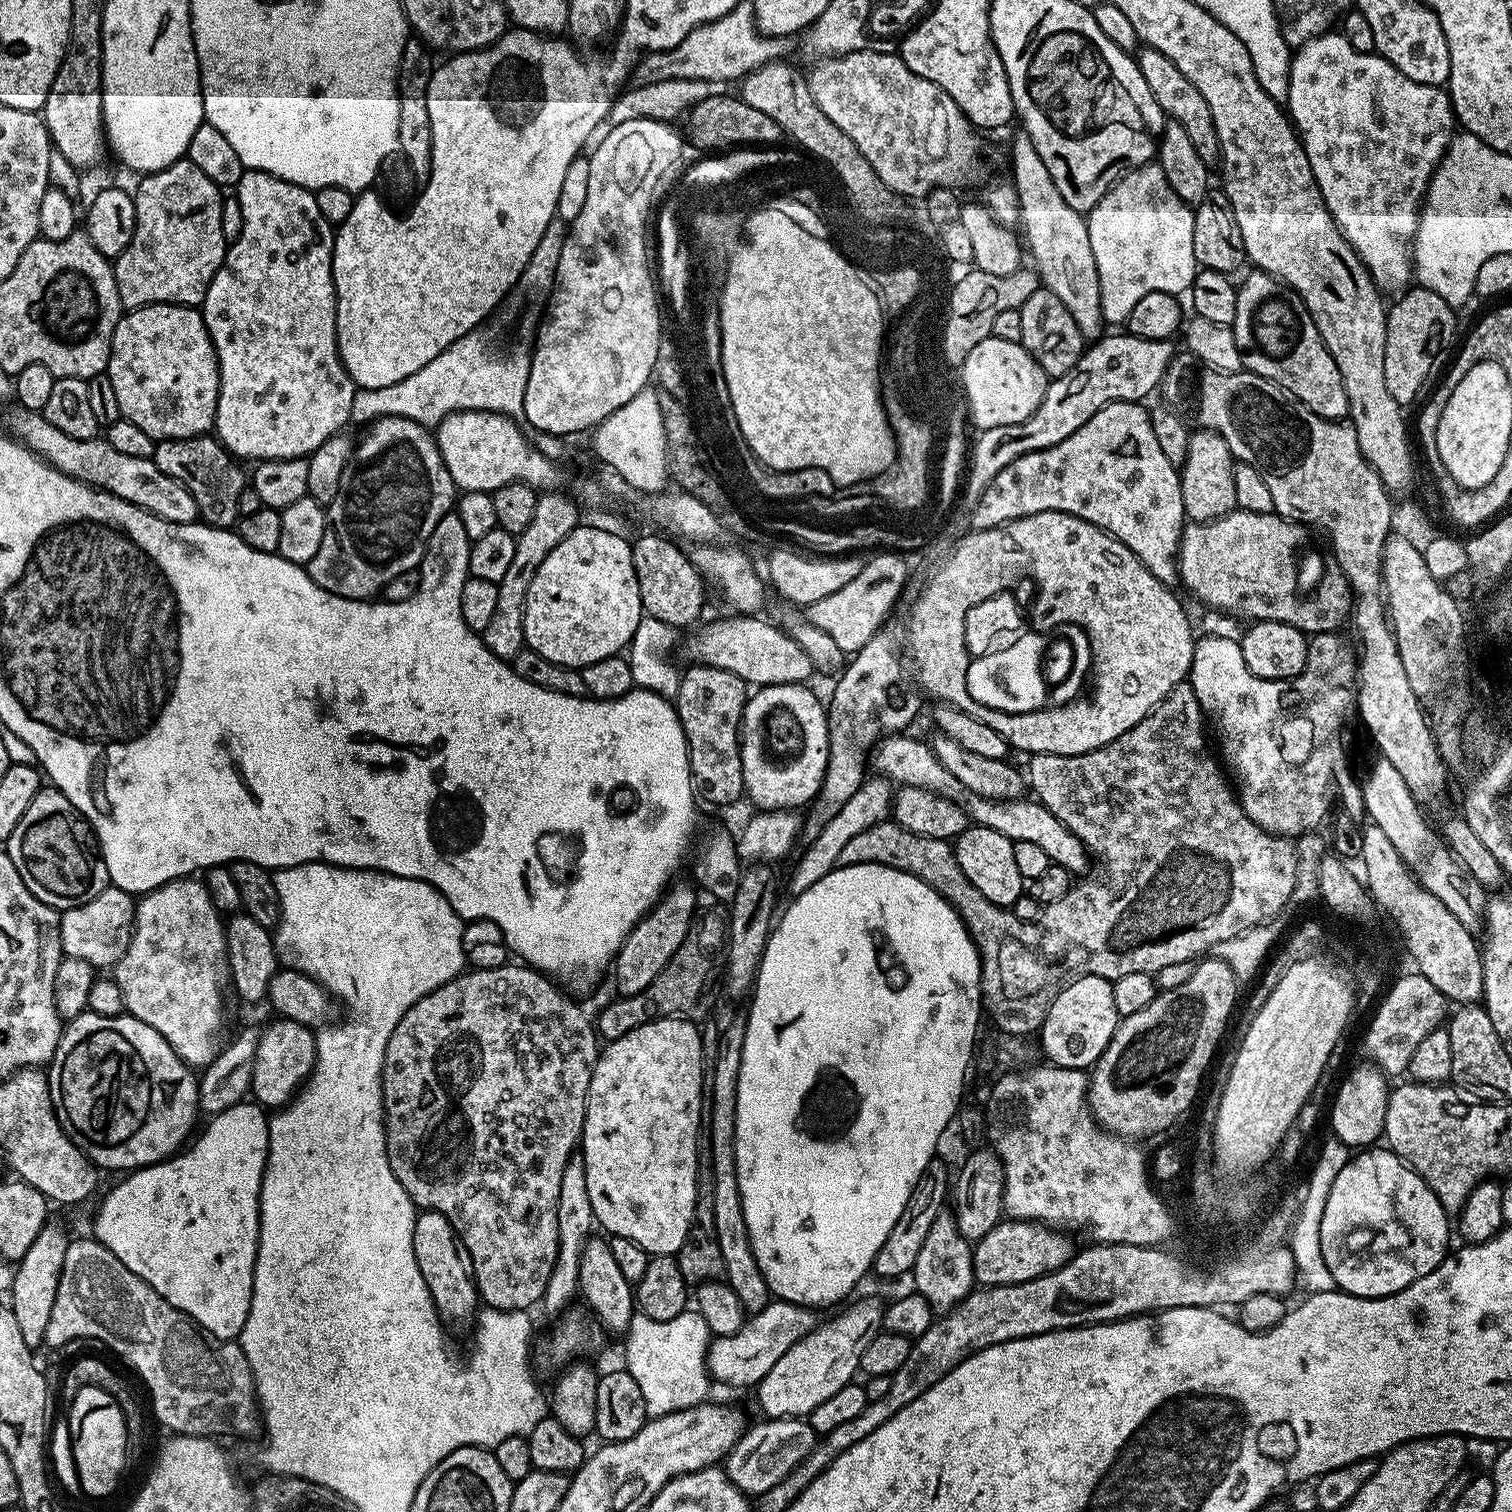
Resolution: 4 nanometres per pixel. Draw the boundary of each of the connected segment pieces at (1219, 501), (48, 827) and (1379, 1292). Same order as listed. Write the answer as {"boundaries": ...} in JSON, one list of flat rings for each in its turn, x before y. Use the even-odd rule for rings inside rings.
{"boundaries":[[[1208,428,1193,431,1190,436,1190,444,1186,446,1186,462,1178,471,1182,486,1182,506,1184,515,1189,521,1205,524,1237,511,1234,498,1234,457,1230,446,1226,446,1226,438,1222,438,1216,432,1211,432]],[[41,787,26,814,22,814,22,822,14,826,14,834,6,841,6,851,30,894,51,908,76,908,109,887,106,862,92,825,54,787]],[[1384,1146,1360,1150,1342,1167,1326,1199,1321,1222,1322,1258,1339,1291,1365,1298,1393,1296,1443,1262,1450,1251,1448,1220,1449,1213,1445,1212,1442,1202,1438,1202,1434,1190,1430,1190,1424,1179,1395,1152]]]}

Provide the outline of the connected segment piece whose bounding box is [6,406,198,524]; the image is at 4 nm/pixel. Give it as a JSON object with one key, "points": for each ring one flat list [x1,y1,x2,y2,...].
{"points":[[12,406,9,410,6,428,15,439,48,464,54,465,62,474,72,476,83,484,91,484,102,492,114,494,164,520,179,524,197,523,196,503,190,490,186,490,186,486,180,481,170,478,170,474,162,474,162,470,158,470,152,459,130,458,127,454,121,454,114,450,114,446,110,446,107,438,70,438,70,434,62,434,58,426,51,424,43,412,31,412,19,406]]}

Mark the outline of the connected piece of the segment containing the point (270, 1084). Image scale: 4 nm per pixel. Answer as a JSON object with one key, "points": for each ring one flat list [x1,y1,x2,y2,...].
{"points":[[276,1018,273,1021,273,1024,268,1029,263,1029,260,1032,258,1038,258,1046,254,1054,254,1066,252,1067,250,1092,255,1103,268,1110,279,1110,295,1097,298,1089,312,1074,312,1068,316,1065,316,1032,309,1025,299,1024,293,1020]]}

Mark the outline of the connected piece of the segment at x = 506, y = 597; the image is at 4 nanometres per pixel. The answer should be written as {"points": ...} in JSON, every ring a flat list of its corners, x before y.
{"points":[[560,490,545,491,540,496,538,506,534,510,534,522,526,526,516,536,516,549,514,559,508,573,498,584,498,610,490,618,486,630,482,633,484,645,496,655,499,660,511,661,519,654,524,643,524,607,526,606,526,594,530,590,530,582,534,582,534,574,538,574,538,566,546,562,550,550,558,546,581,523,580,512,576,504,568,496,563,496]]}

